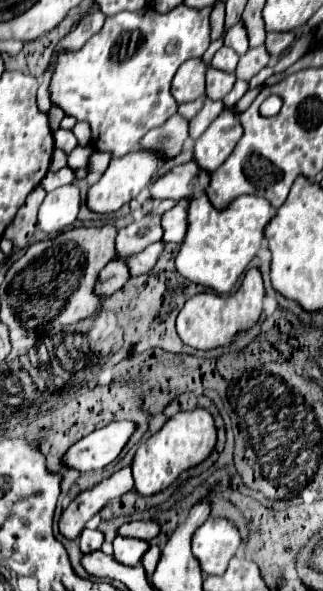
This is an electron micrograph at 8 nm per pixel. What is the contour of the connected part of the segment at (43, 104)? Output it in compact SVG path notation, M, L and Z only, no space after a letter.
M50 69L44 72L42 79L40 79L41 85L39 84L39 88L37 91L38 108L43 113L47 113L51 108L51 101L48 93L48 86L51 75L52 75L52 71Z

